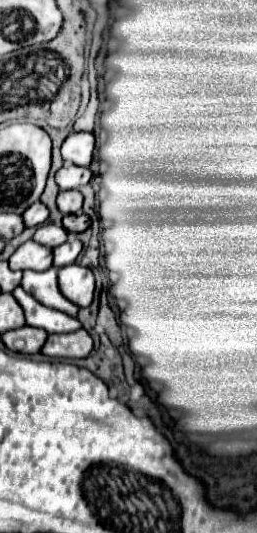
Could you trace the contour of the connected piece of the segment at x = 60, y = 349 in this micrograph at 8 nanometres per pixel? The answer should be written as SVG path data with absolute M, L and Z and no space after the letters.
M84 328L68 334L50 334L40 352L50 358L86 358L92 352L92 338Z

